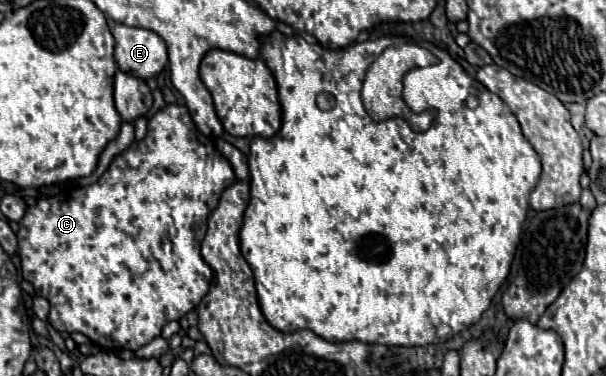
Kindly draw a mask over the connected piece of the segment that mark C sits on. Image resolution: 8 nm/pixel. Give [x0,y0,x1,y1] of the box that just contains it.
[17,104,235,352]

